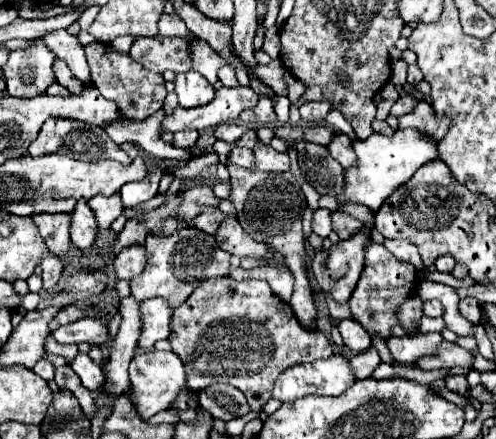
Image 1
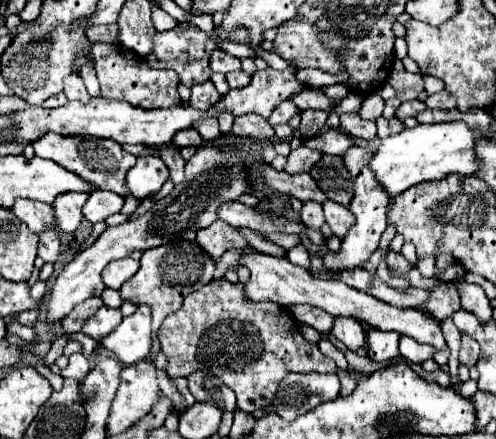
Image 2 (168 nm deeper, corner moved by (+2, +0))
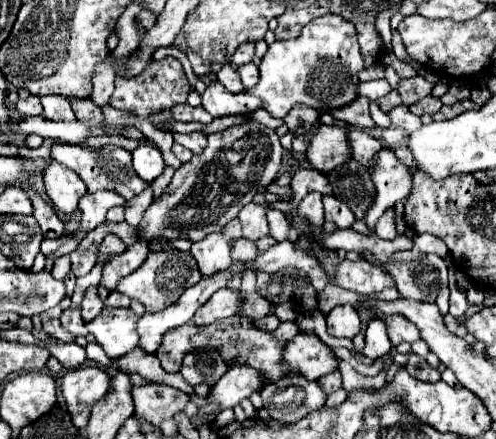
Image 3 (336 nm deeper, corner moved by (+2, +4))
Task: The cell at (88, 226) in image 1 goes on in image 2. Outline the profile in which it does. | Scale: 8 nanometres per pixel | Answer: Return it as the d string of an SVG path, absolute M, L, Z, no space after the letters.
M61 193L53 203L55 221L63 231L77 231L83 219L83 205L87 201L87 193Z

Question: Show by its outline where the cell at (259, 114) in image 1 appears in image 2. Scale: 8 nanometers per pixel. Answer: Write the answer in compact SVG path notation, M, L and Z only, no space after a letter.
M249 113L249 115L243 115L243 117L235 117L229 135L259 139L259 141L271 141L275 137L275 131L267 123L267 119L255 115L255 113Z

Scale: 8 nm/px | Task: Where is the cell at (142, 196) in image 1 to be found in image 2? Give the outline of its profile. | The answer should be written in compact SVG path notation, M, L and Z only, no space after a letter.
M141 155L137 163L127 173L129 195L137 199L145 199L151 193L157 193L161 185L169 179L169 169L161 161L159 155Z

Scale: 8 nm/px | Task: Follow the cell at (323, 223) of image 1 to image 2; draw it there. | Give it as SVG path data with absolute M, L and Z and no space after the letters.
M315 201L303 203L299 215L301 215L301 221L303 221L307 227L313 227L313 229L319 229L319 227L325 223L323 209L321 209L321 205L315 203Z

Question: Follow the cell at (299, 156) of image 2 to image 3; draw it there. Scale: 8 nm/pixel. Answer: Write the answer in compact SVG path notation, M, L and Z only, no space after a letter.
M321 125L317 135L313 137L313 143L307 149L309 165L313 169L325 173L349 159L351 157L349 157L349 149L347 149L345 129L335 127L335 125Z

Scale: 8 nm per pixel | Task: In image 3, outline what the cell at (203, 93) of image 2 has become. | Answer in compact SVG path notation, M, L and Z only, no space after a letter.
M219 81L207 85L205 93L201 95L203 109L209 111L213 117L223 117L231 113L249 113L251 109L259 109L259 99L251 95L233 95L229 93Z

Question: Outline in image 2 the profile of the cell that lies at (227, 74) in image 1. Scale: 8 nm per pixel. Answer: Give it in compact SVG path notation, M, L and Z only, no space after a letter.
M237 71L237 73L227 73L227 83L231 89L237 89L237 87L245 87L249 85L251 81L251 75L249 73L243 73L243 71Z

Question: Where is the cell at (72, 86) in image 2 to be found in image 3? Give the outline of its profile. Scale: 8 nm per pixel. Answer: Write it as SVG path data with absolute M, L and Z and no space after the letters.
M71 97L71 107L73 107L75 115L81 117L81 119L85 119L85 121L89 121L89 125L99 125L99 121L103 121L101 109L91 99Z

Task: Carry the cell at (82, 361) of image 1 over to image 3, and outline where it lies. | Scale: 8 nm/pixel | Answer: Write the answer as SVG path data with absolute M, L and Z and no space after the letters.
M33 331L33 335L37 339L41 339L53 357L59 359L59 363L63 365L63 369L77 369L81 367L85 361L87 361L87 355L85 355L85 349L77 343L61 343L61 341L51 341L49 335L45 331Z

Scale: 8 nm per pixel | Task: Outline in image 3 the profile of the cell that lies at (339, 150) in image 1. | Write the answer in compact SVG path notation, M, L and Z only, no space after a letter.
M381 149L369 167L369 175L375 183L375 199L361 221L367 223L369 231L375 235L379 217L411 193L411 173L407 173L407 165L403 165L391 149Z

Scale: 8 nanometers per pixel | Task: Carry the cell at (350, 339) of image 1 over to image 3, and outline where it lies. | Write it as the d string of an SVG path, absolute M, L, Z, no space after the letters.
M339 305L327 313L327 331L333 337L353 339L361 333L361 321L351 305Z

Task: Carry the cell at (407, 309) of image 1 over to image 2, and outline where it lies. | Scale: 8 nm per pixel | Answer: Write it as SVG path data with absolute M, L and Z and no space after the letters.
M247 255L243 257L245 267L251 271L251 281L245 285L243 297L247 301L273 301L277 305L289 307L293 303L309 303L313 307L319 307L327 311L333 317L353 317L359 321L365 321L371 327L377 327L381 331L397 331L401 335L409 335L419 343L435 345L435 349L445 349L447 343L441 333L441 323L435 317L427 317L427 313L419 313L419 309L399 309L393 305L387 305L363 291L351 289L349 285L341 281L327 281L327 279L315 279L307 269L293 265L287 257L273 257L273 255Z

